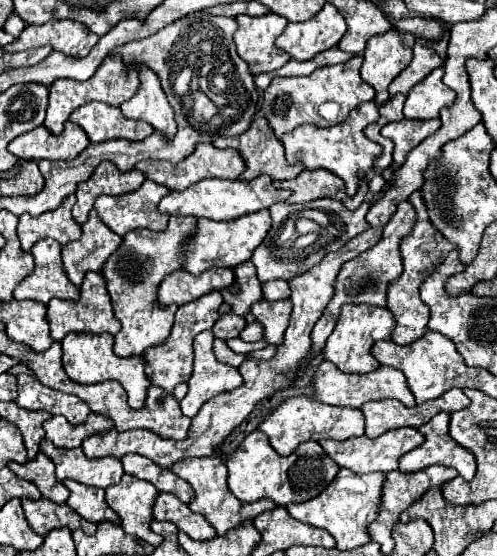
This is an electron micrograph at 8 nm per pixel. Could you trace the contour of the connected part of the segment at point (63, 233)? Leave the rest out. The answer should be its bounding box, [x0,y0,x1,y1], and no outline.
[18,195,80,251]

